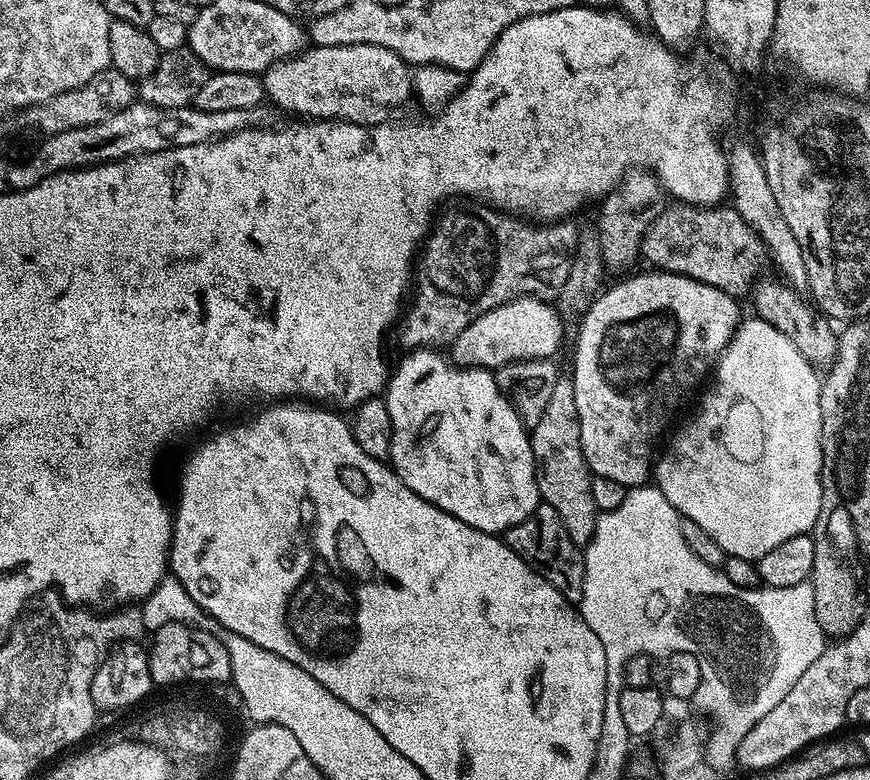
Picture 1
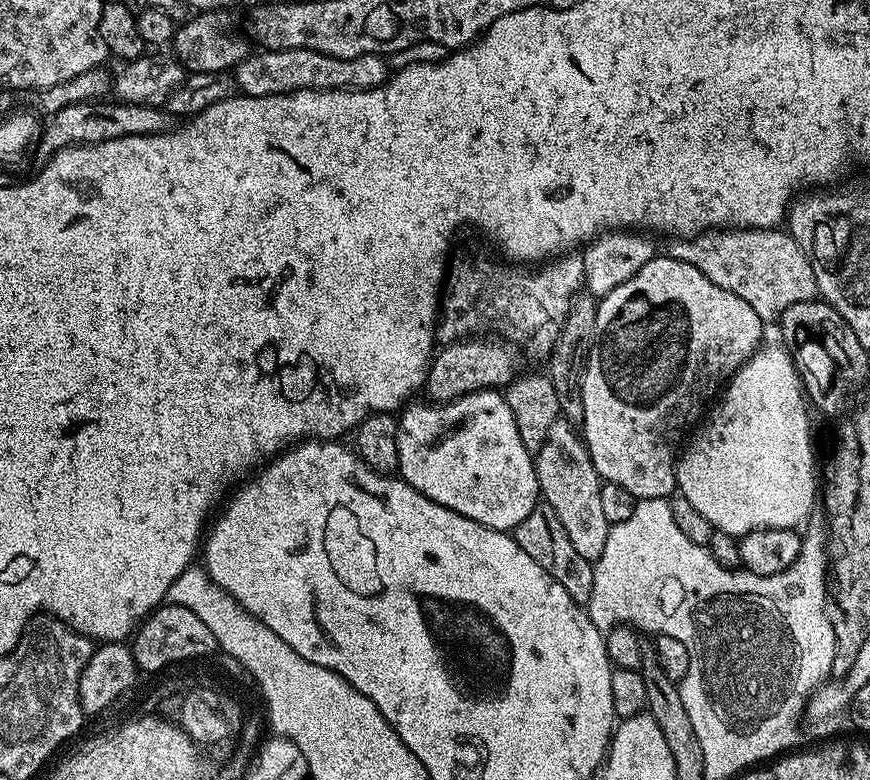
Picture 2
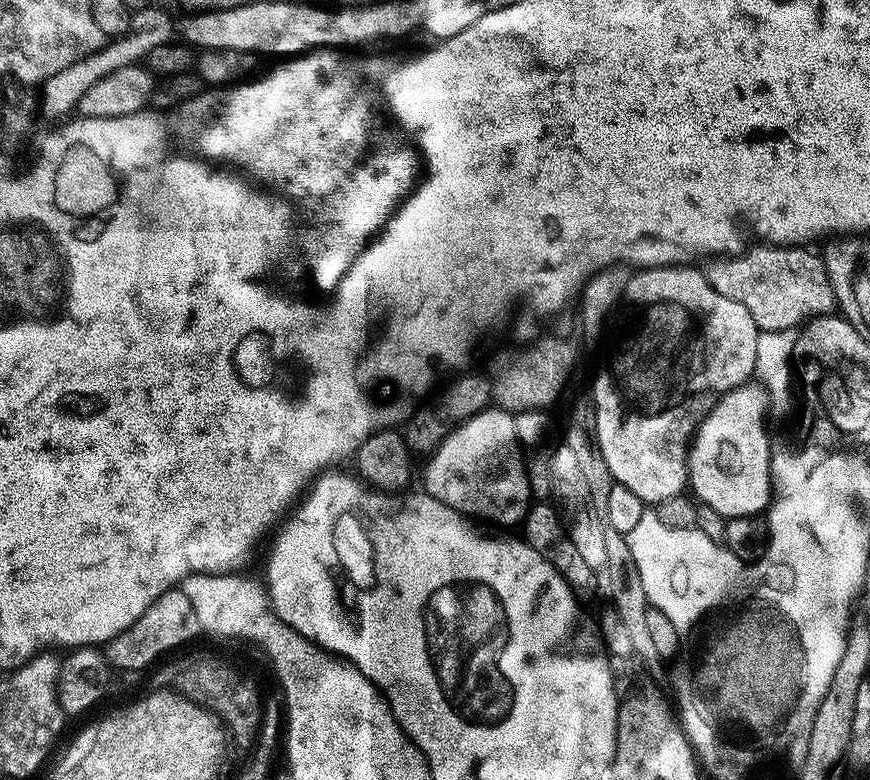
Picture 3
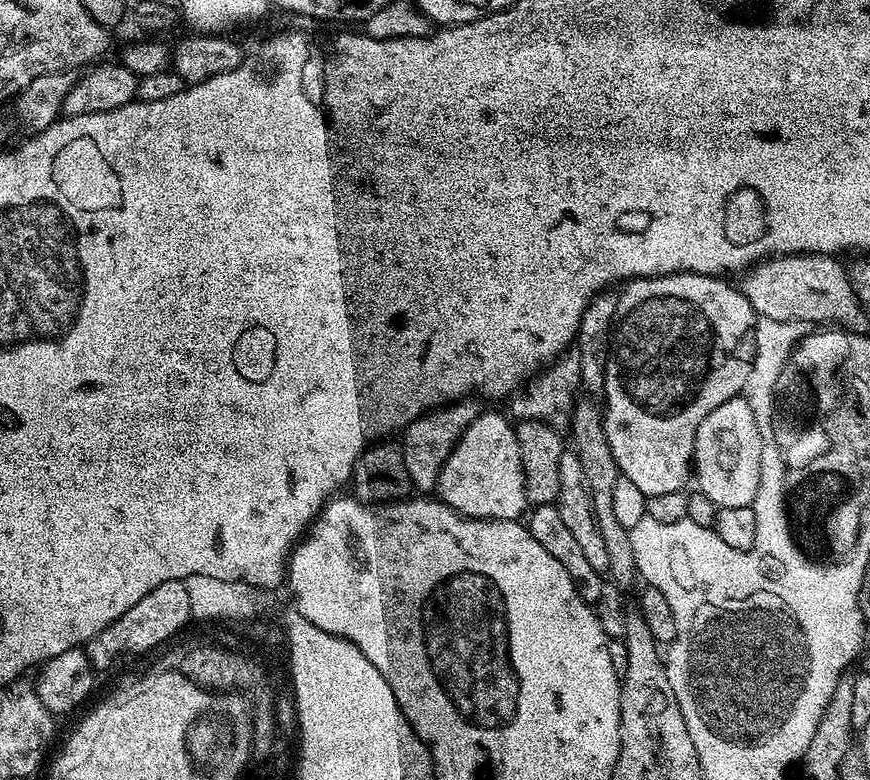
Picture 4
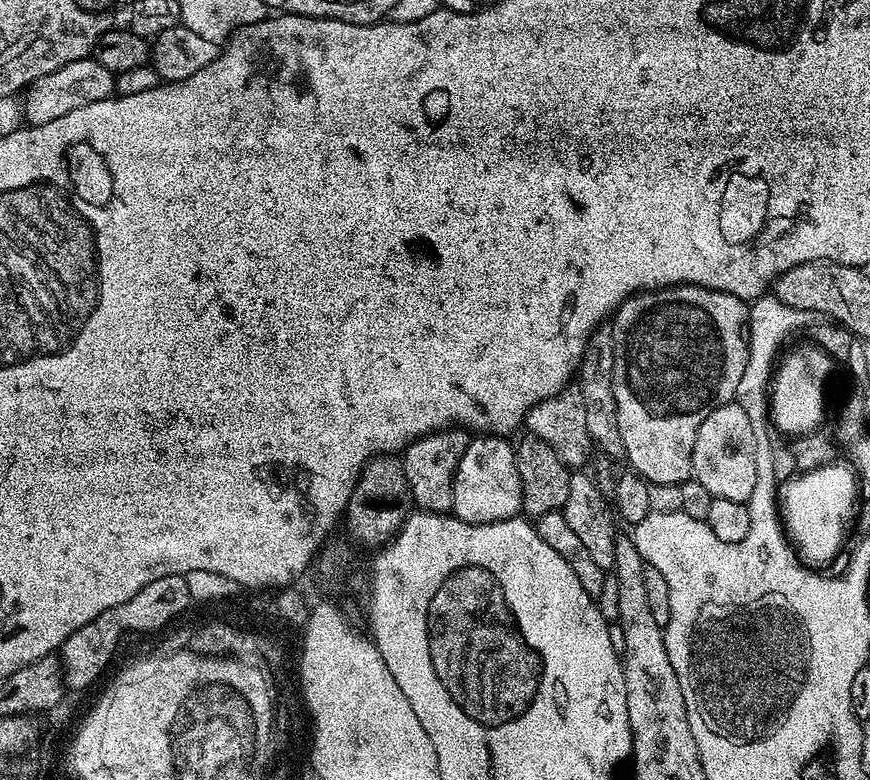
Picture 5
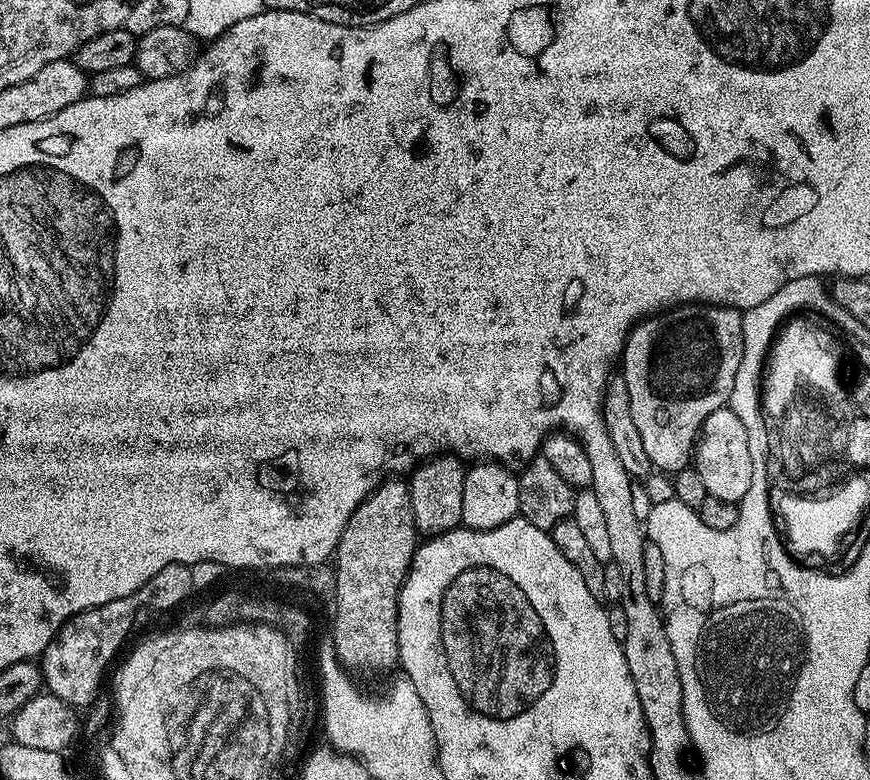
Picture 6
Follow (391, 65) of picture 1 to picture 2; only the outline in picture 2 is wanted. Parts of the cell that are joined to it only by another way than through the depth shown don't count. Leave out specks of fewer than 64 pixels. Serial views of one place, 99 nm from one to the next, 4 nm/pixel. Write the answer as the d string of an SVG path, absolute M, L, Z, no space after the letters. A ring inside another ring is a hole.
M267 50L250 54L234 69L236 84L245 96L287 96L289 92L309 90L363 90L377 88L390 75L389 65L380 54L353 60L334 58L314 50Z

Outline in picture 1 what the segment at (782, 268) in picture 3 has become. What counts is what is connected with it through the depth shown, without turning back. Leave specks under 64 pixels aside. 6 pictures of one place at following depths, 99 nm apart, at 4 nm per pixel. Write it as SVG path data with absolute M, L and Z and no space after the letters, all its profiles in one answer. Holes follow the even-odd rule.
M683 202L669 203L641 238L639 255L643 259L648 259L653 269L677 272L680 276L689 276L691 280L709 284L734 297L747 297L754 281L761 275L760 267L763 266L764 260L766 264L766 249L758 233L749 224L744 223L735 207L724 207L697 206Z

